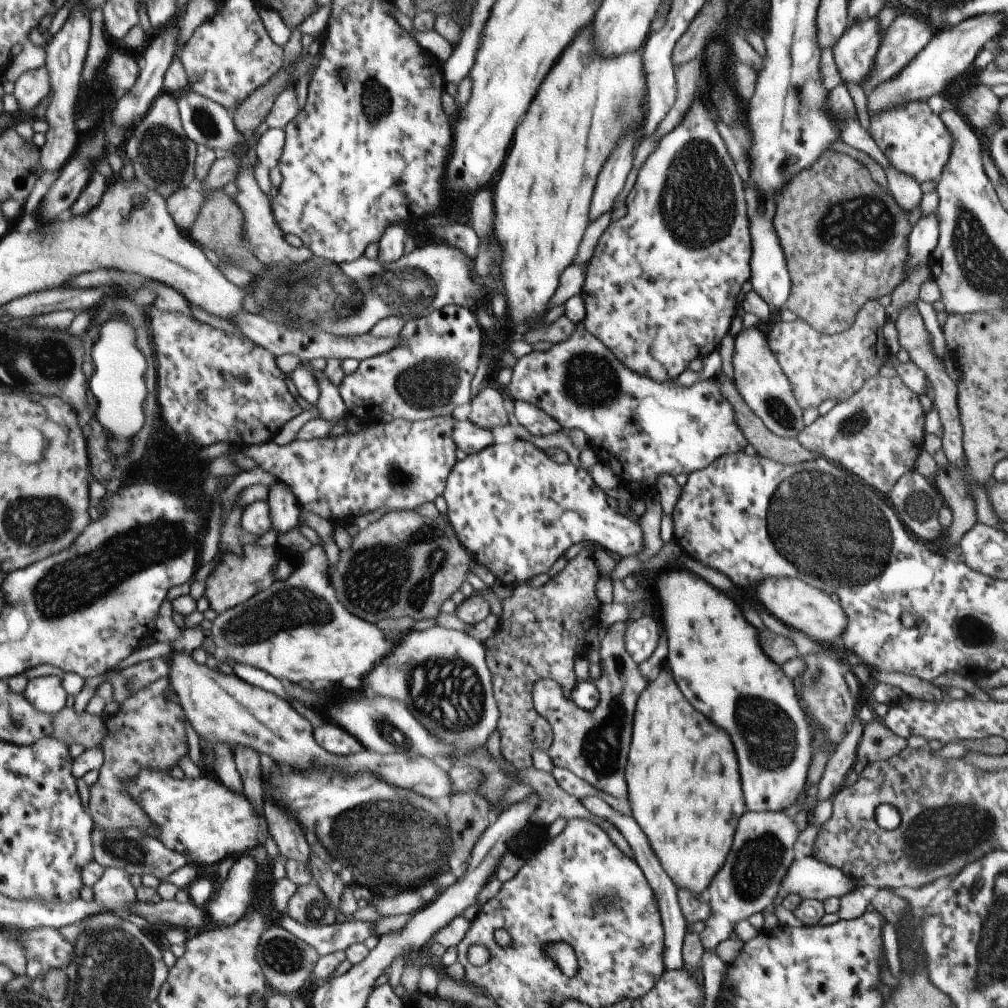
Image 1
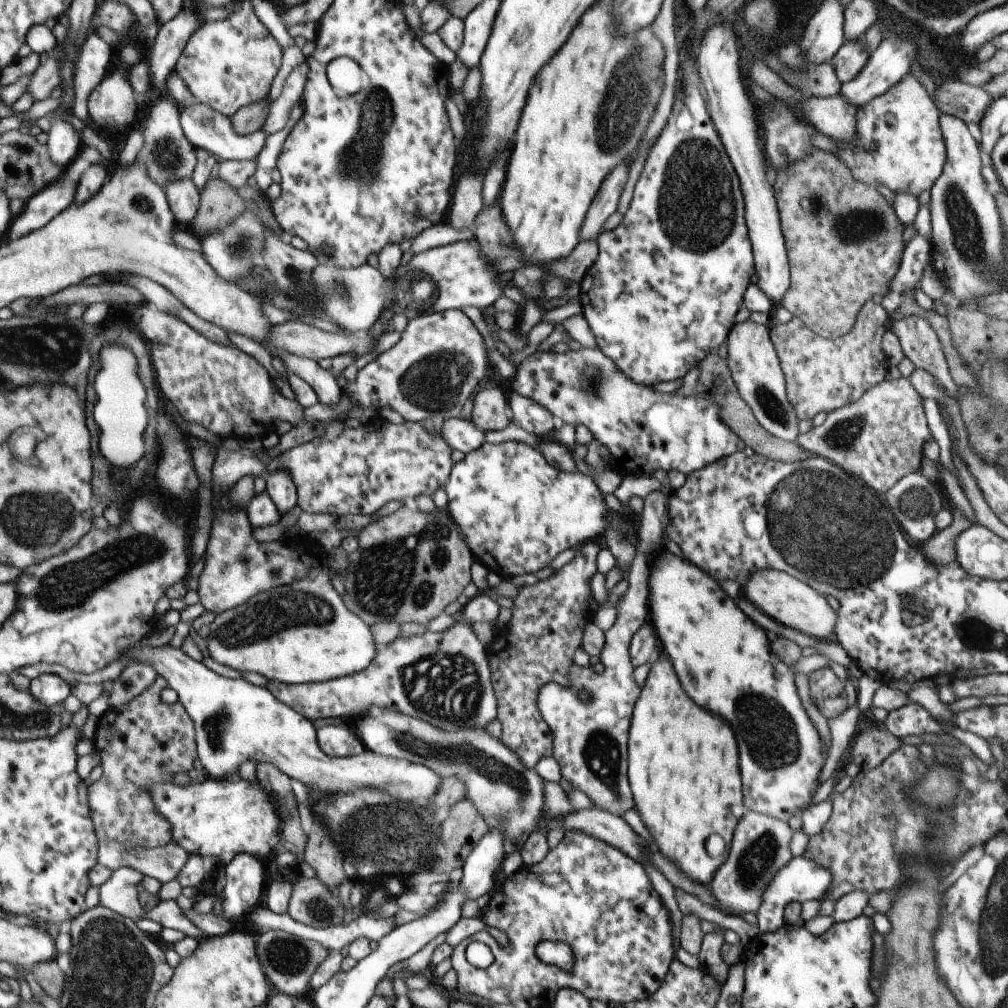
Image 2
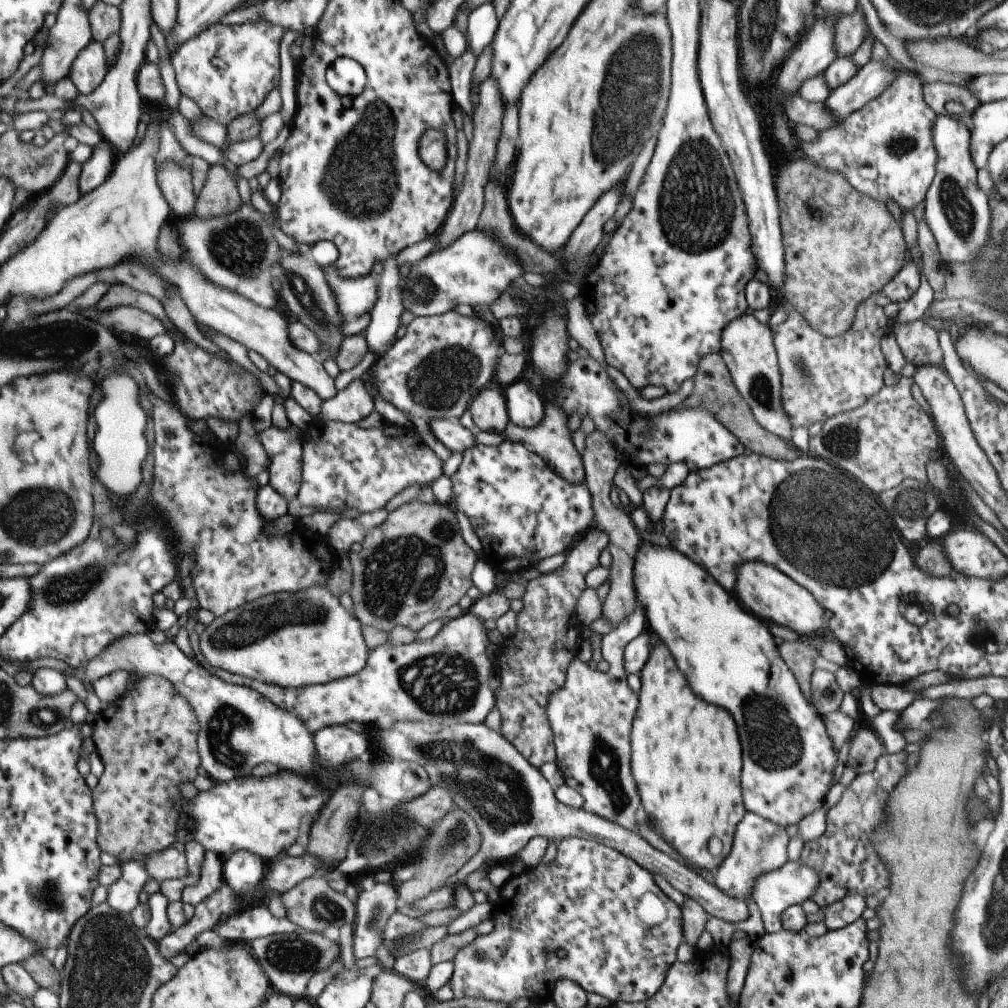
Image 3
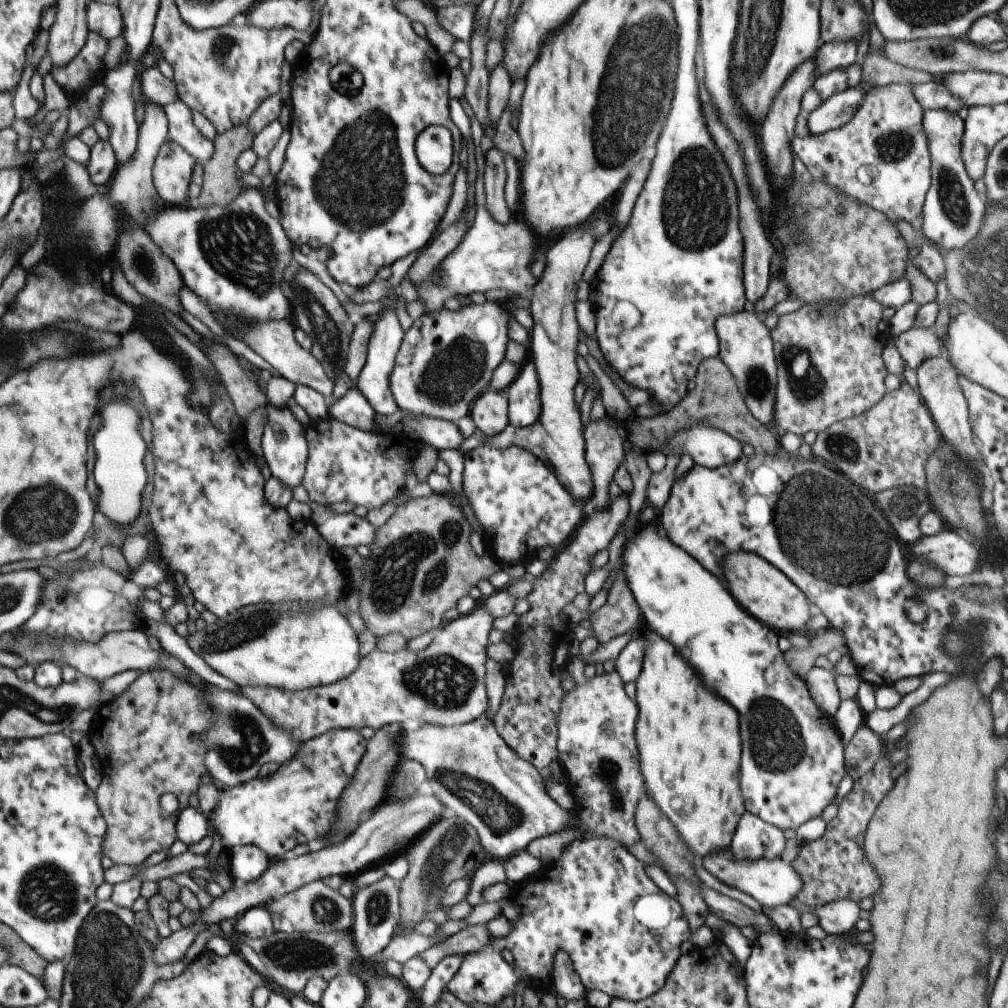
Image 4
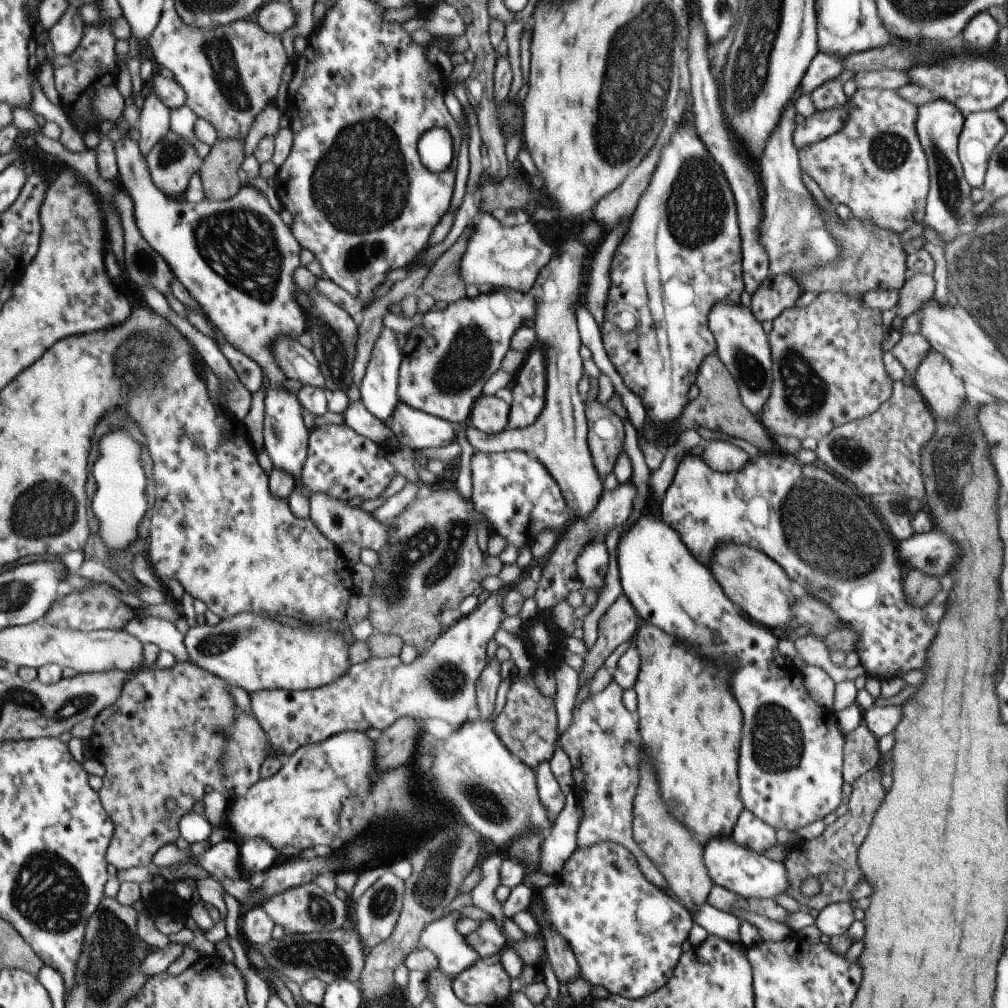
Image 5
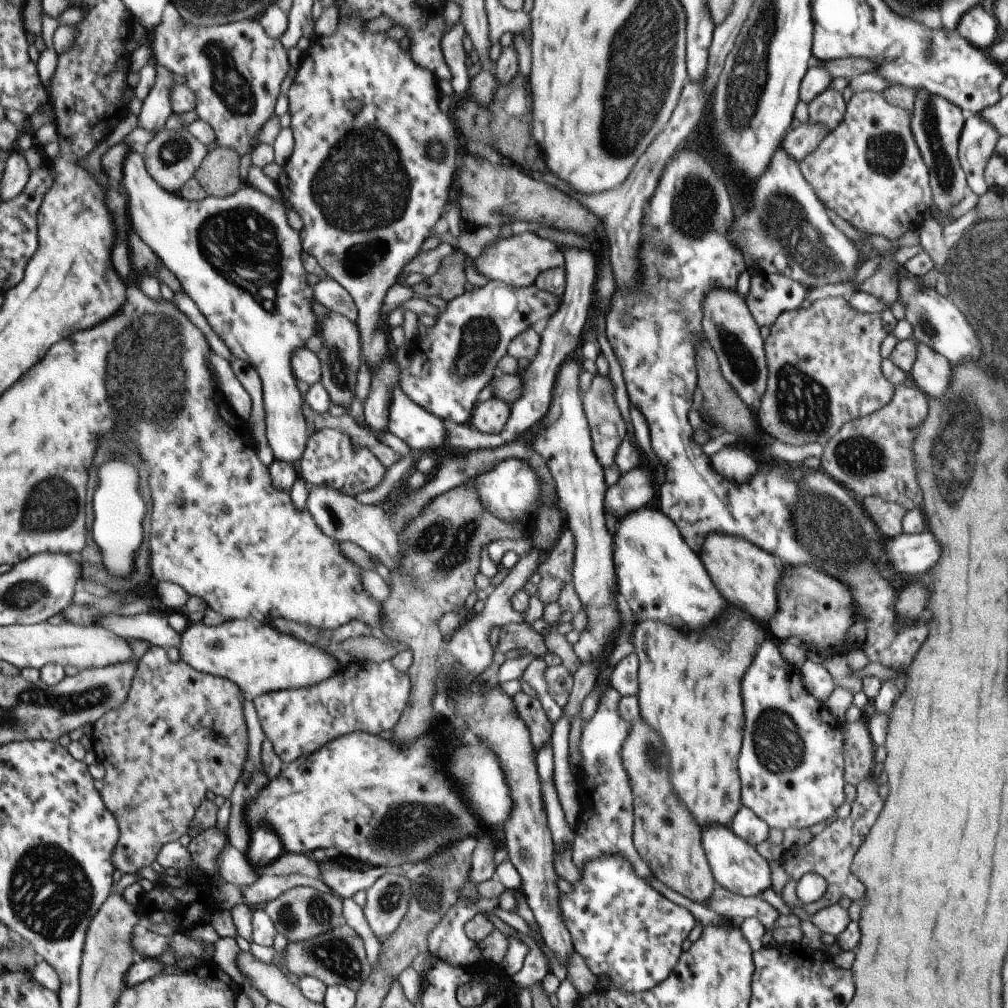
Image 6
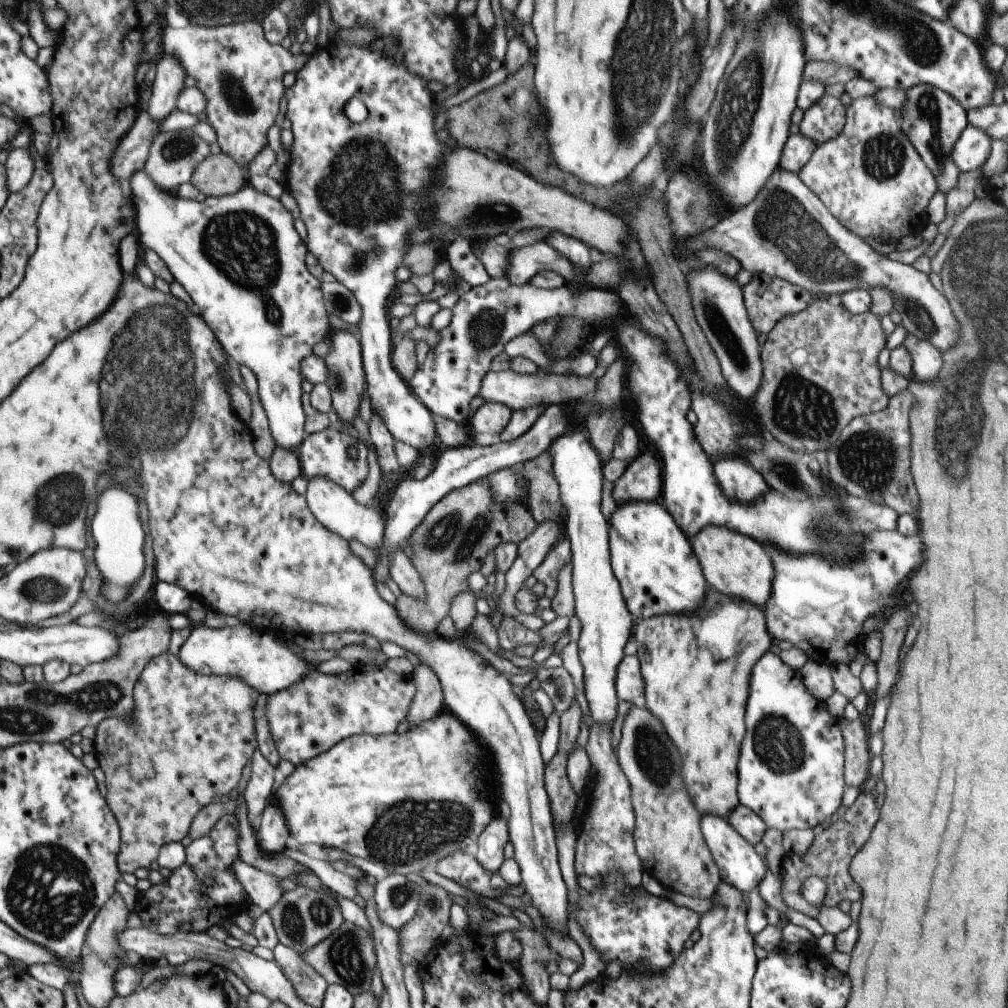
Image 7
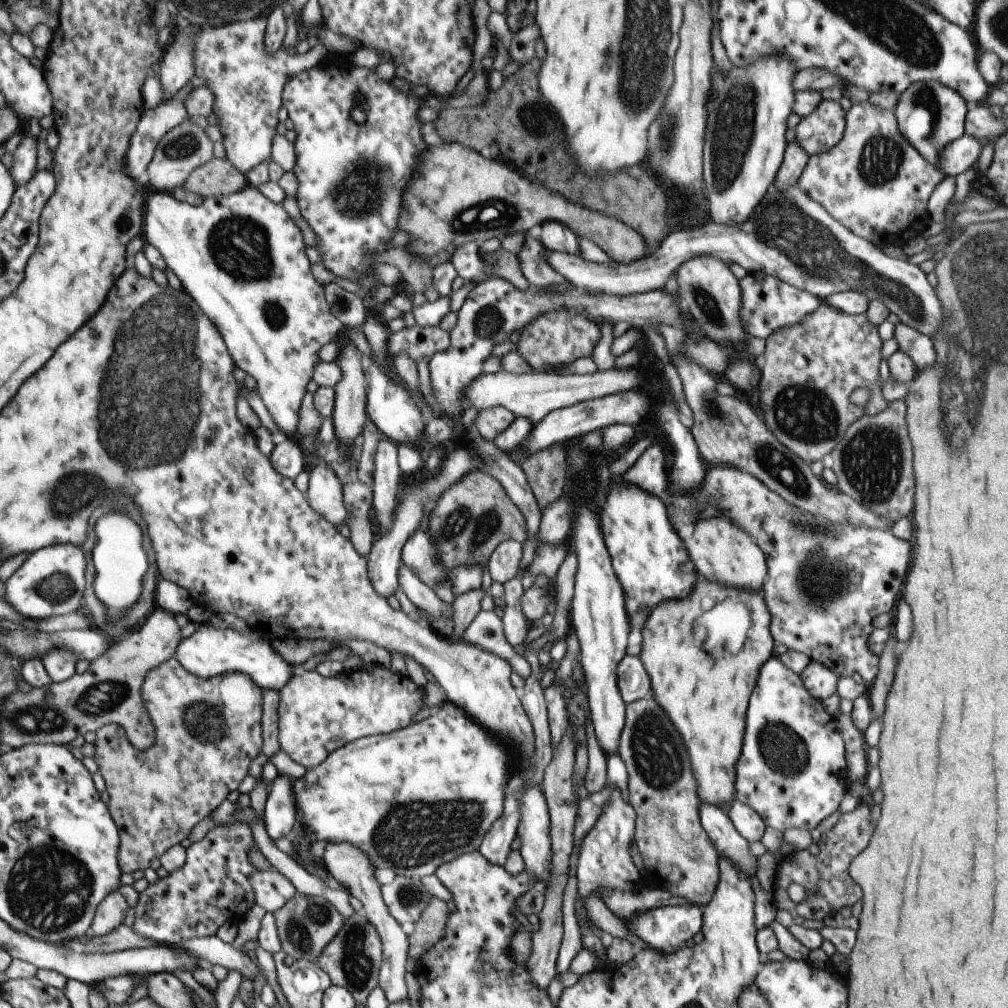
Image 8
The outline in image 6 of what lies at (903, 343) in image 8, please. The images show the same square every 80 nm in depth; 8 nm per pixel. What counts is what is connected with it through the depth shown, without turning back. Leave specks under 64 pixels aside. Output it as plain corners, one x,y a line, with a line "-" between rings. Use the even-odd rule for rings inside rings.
919,343
915,352
915,362
911,376
915,387
926,398
941,398
951,383
951,366
949,362
931,348

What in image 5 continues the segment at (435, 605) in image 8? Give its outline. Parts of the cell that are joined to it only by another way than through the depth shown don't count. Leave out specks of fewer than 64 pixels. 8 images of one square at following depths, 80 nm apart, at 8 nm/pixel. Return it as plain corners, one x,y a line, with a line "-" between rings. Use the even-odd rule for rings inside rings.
311,493
309,499
309,519
316,527
316,530
325,536
331,544
336,547
344,542
351,542
359,546
360,549
368,548
375,553
379,552
385,544
387,544
387,532
389,528
385,524
381,524
371,516
369,512
363,512
360,507
351,508
347,501
333,500
327,494

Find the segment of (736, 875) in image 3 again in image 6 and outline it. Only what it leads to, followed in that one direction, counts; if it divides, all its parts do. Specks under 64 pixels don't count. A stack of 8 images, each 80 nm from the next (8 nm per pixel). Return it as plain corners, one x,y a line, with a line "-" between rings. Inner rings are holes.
741,805
728,828
739,840
755,847
760,842
767,840
769,828
749,811
749,808

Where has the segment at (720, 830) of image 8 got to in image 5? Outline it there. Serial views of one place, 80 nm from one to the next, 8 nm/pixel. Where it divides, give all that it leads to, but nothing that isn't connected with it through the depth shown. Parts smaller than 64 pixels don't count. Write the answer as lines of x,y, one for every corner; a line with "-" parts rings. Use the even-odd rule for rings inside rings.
713,838
702,846
703,866
712,885
721,886
735,895
747,898
773,900
779,893
789,888
787,870
782,862
773,862
762,854
757,854
749,848
733,844
731,838

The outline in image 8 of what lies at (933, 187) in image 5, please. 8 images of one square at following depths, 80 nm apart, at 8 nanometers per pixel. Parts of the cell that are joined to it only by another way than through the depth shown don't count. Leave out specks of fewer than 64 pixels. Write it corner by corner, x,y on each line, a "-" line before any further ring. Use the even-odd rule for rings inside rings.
931,80
922,83
910,83
904,92
898,95
896,106
893,110
899,133
908,141
908,144
917,150
919,156
939,170
939,152
943,146
960,138
964,133
964,118
967,105
963,98
937,82

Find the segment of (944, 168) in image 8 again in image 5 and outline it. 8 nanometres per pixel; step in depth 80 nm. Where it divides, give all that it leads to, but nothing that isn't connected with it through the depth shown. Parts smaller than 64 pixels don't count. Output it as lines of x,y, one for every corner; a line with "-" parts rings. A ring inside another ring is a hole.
996,108
967,114
958,137
957,154
964,180
972,188
983,187
987,162
997,142
1007,134

